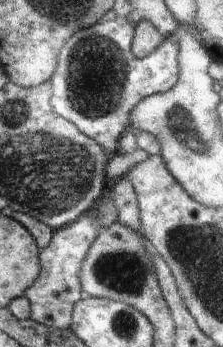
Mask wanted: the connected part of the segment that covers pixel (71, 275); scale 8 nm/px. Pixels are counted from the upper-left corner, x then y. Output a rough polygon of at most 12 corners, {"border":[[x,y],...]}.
{"border":[[95,207],[56,230],[24,294],[31,320],[72,325],[80,270],[104,228]]}

